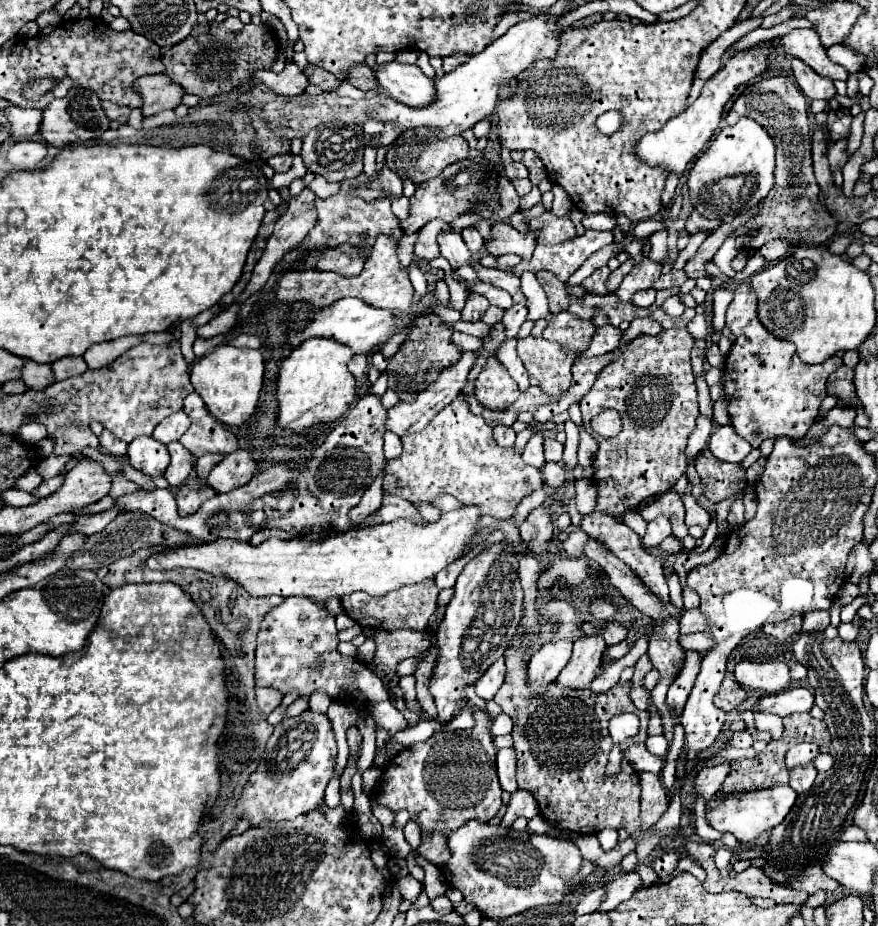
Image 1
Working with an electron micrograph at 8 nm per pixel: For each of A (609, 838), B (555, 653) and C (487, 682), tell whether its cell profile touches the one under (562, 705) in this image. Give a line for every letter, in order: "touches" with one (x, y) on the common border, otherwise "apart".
A: touches (607, 827)
B: touches (530, 689)
C: touches (504, 678)

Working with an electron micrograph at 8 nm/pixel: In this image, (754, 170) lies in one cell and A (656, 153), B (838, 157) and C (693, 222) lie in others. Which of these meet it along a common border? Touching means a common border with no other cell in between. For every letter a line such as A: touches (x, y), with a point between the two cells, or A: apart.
A: touches (702, 151)
B: apart
C: touches (708, 219)

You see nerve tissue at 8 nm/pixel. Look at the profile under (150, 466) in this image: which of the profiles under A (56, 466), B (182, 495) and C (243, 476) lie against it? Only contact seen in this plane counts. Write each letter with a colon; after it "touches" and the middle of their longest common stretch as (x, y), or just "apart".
A: apart
B: apart
C: apart

